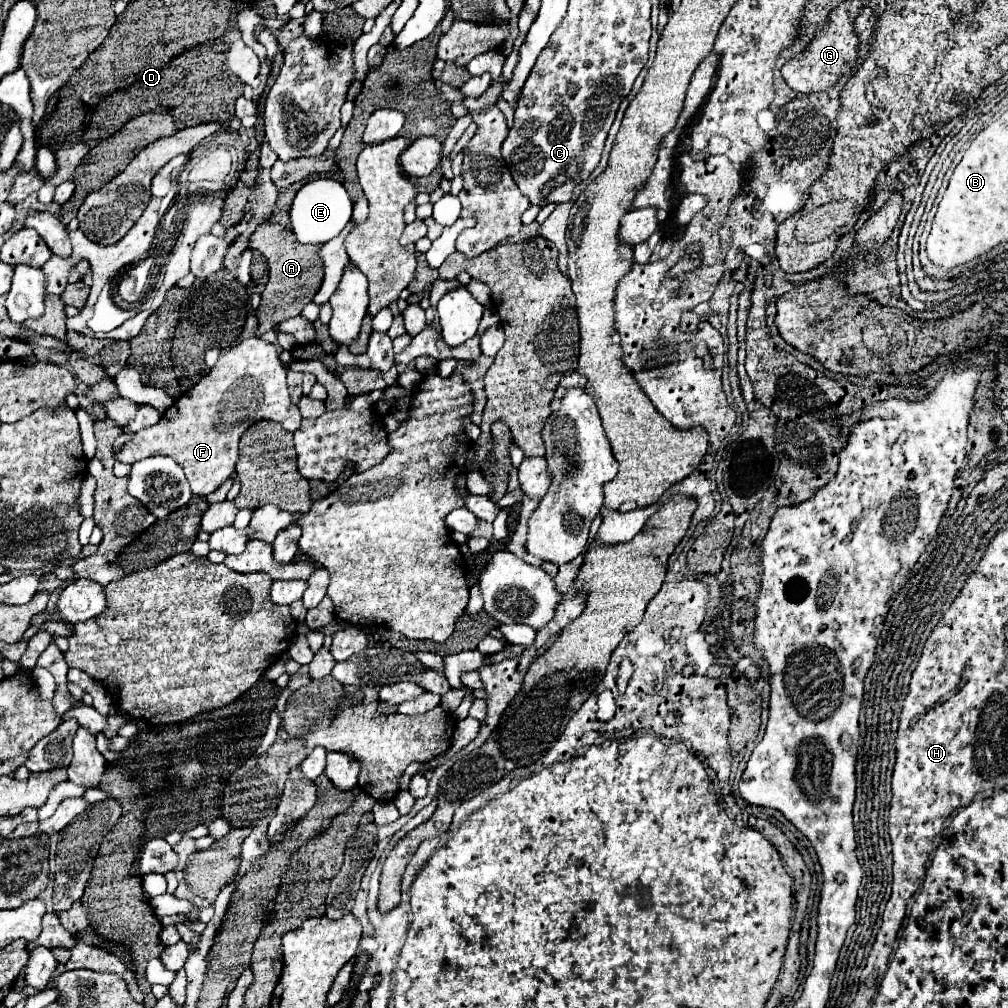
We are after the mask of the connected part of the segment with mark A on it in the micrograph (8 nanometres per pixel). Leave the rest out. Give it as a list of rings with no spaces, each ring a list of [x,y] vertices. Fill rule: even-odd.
[[[265,220],[257,224],[255,232],[249,238],[249,246],[259,250],[269,262],[269,282],[261,294],[261,304],[257,308],[259,330],[257,336],[273,330],[279,322],[295,318],[305,304],[309,304],[323,280],[323,262],[317,254],[319,246],[299,244],[295,236],[279,222]]]

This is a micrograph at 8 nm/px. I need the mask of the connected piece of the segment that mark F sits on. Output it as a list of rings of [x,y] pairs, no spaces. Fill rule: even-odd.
[[[255,336],[221,354],[209,374],[175,400],[175,418],[171,408],[161,416],[157,426],[137,432],[114,453],[114,457],[119,462],[135,464],[157,454],[169,456],[185,470],[191,492],[195,496],[207,496],[231,478],[237,464],[237,444],[241,434],[261,420],[279,422],[285,430],[295,432],[301,424],[301,414],[289,398],[285,366],[277,356],[275,346]]]

